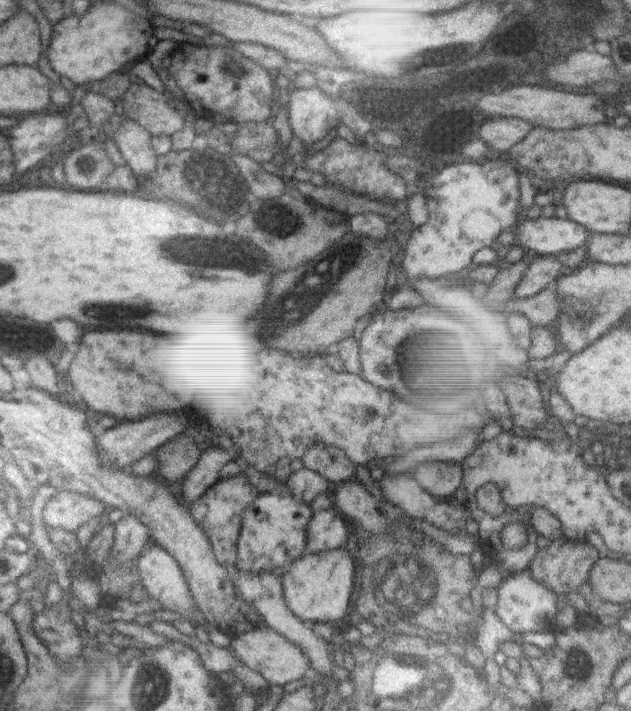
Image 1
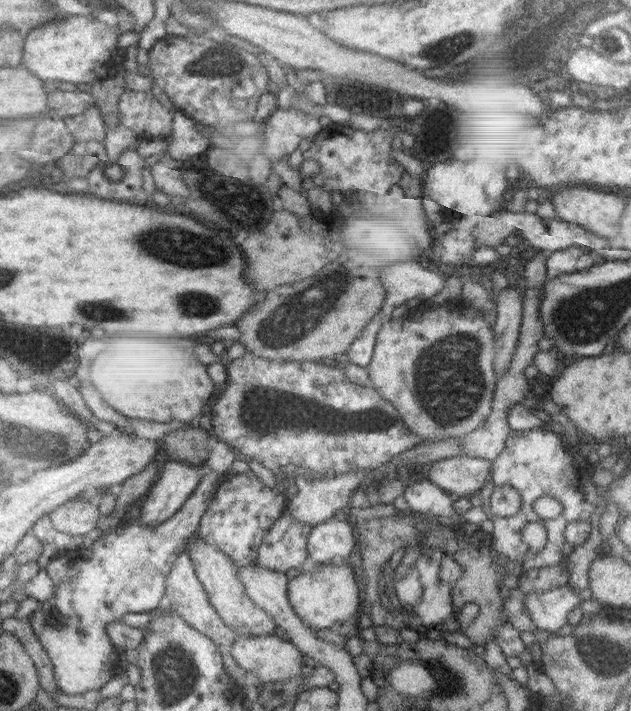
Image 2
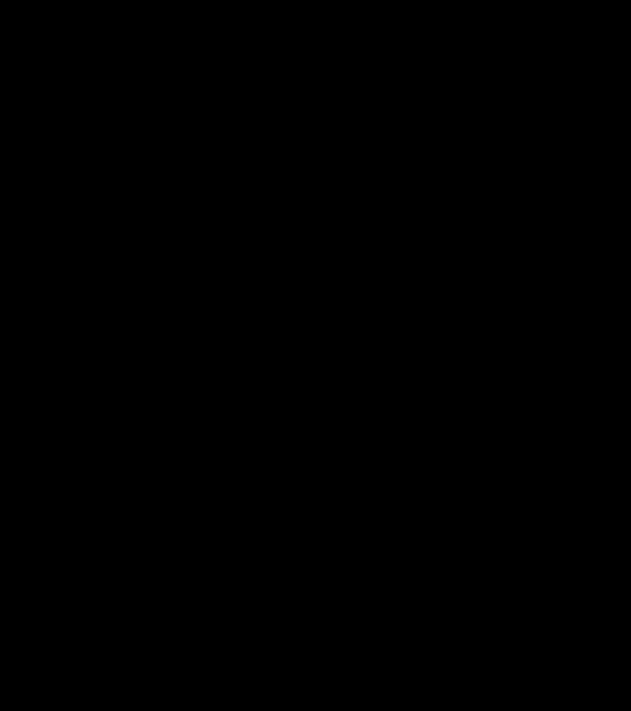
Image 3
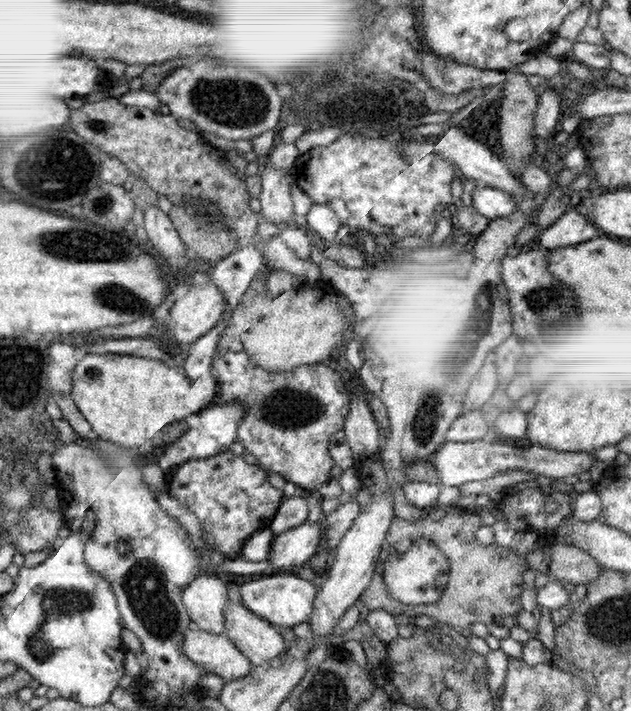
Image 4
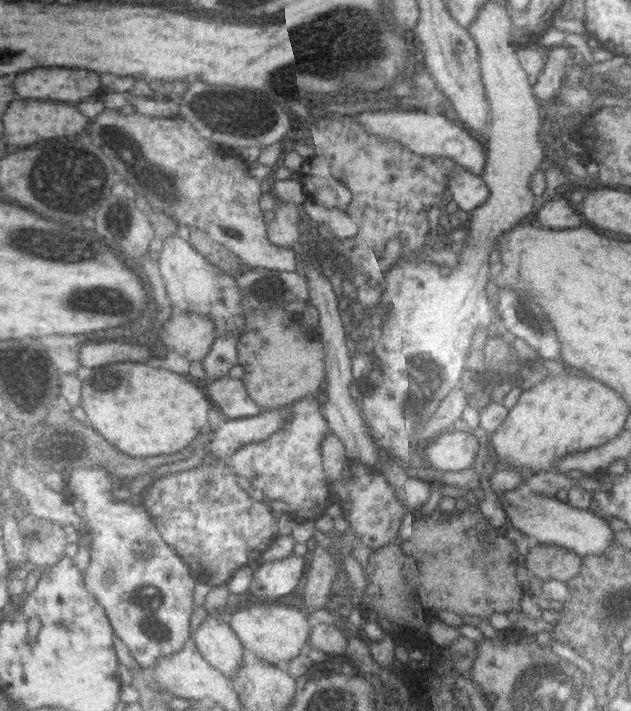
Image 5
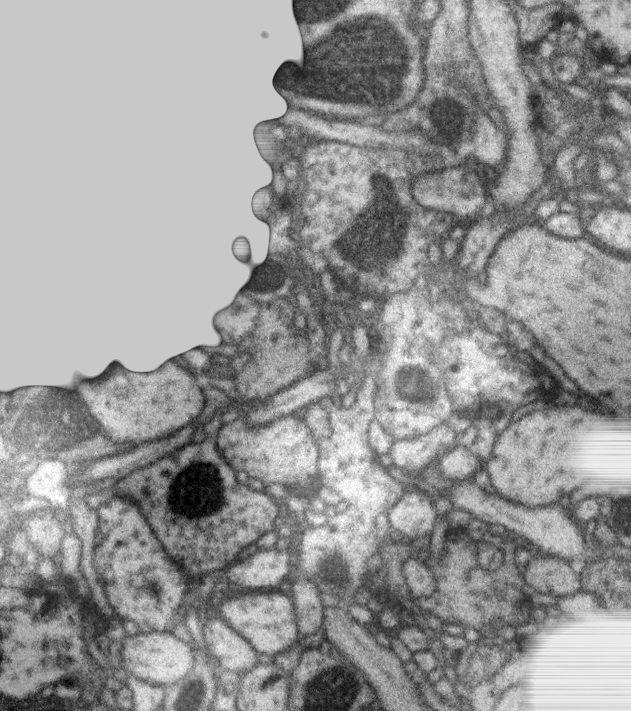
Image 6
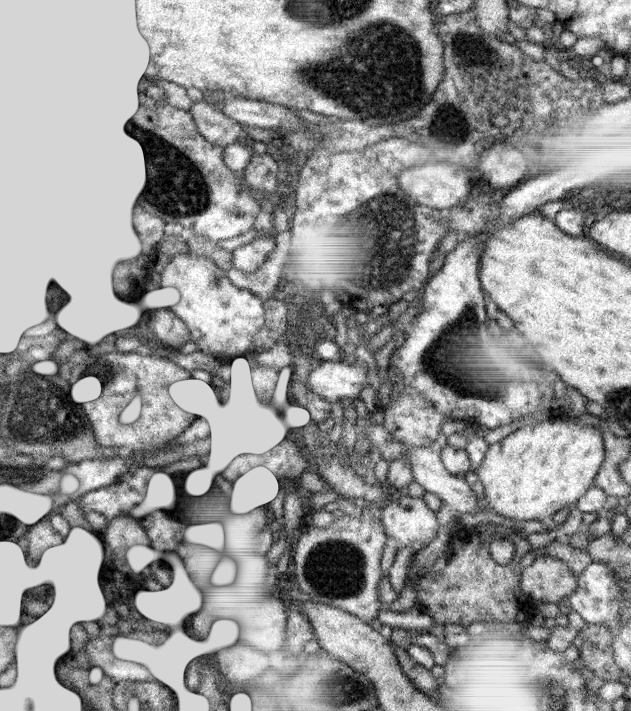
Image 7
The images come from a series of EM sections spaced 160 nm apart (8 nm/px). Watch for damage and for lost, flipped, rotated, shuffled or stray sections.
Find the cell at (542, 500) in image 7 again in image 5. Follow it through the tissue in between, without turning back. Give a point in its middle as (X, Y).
(571, 413)

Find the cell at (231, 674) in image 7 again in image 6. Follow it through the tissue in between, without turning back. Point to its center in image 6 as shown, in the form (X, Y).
(234, 653)

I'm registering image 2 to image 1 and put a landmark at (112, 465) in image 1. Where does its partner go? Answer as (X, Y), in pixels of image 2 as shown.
(129, 467)

